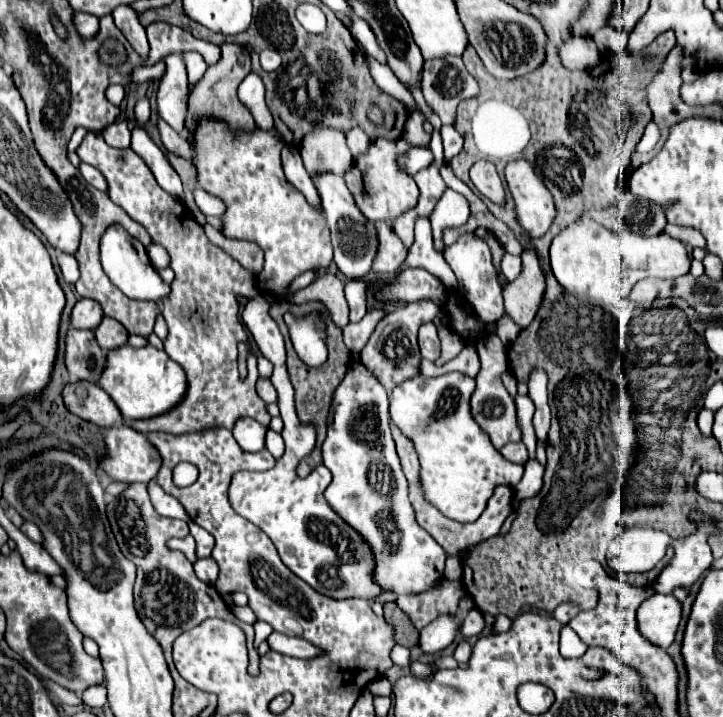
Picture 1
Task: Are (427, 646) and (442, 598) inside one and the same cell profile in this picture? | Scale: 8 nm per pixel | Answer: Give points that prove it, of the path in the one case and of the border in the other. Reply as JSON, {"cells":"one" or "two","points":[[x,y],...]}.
{"cells":"two","points":[[419,631],[424,626],[428,626],[428,624],[441,617],[457,617]]}

